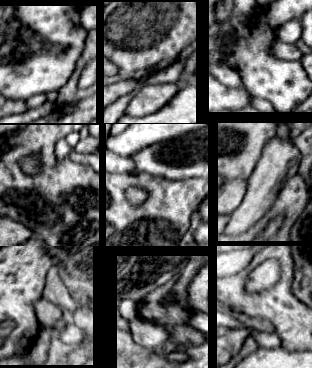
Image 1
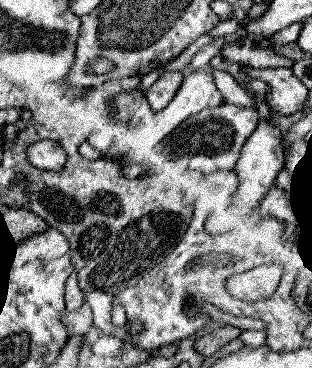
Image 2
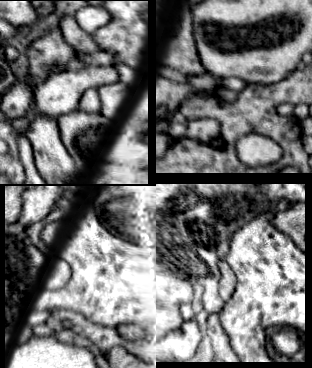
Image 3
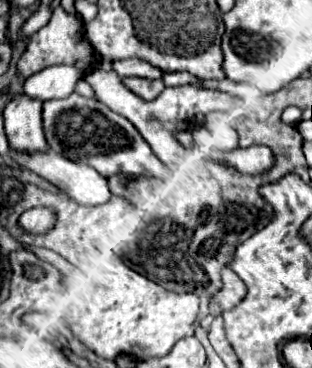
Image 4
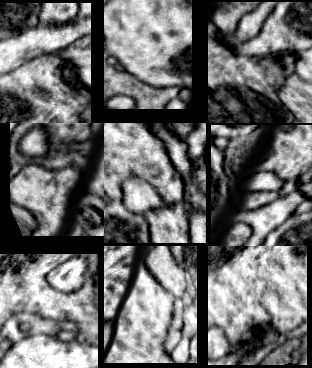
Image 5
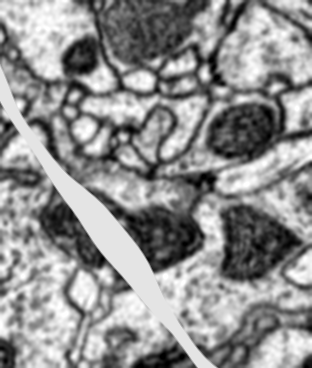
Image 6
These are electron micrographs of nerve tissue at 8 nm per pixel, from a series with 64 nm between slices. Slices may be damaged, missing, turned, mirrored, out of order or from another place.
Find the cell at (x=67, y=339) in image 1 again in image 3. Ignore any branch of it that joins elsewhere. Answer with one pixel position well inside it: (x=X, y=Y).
(x=183, y=344)

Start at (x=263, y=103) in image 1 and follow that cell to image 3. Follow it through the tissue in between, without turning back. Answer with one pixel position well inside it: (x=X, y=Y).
(x=89, y=102)

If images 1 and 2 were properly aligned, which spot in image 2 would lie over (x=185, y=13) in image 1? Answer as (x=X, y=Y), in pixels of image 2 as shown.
(x=190, y=2)

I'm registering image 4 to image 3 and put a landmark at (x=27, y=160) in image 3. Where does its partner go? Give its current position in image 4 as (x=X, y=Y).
(x=5, y=149)

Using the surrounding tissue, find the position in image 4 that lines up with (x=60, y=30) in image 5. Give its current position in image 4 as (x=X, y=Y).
(x=16, y=149)

